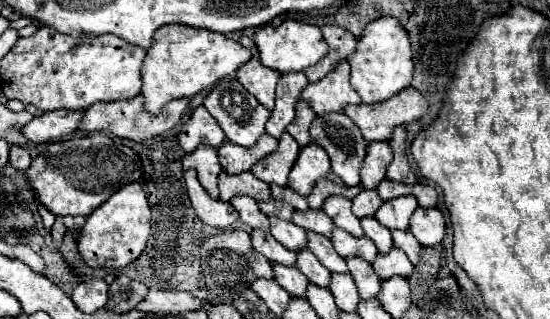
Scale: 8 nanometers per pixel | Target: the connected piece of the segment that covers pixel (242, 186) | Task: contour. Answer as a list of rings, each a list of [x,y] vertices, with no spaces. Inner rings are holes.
[[[221,170],[219,174],[219,198],[221,200],[229,200],[233,196],[251,196],[257,202],[265,202],[271,198],[269,192],[269,184],[265,184],[263,180],[255,178],[251,172],[243,172],[243,174],[227,174]]]

